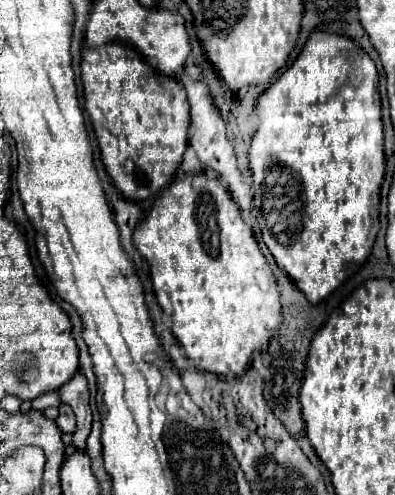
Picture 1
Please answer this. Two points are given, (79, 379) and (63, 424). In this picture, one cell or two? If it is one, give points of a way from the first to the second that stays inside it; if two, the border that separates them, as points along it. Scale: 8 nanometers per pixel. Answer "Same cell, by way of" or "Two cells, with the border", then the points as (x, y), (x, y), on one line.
Two cells, with the border (61, 403), (69, 404), (72, 407), (72, 410), (74, 411), (77, 420), (77, 428), (76, 431), (73, 433)

